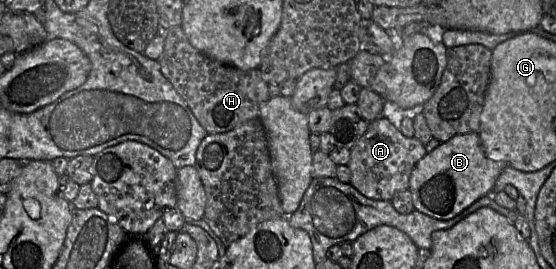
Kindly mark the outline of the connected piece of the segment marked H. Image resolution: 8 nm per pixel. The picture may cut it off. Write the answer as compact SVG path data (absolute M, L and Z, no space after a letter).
M182 26L173 27L165 32L164 50L158 62L162 74L171 82L198 122L210 134L225 133L248 120L259 118L261 106L270 98L269 84L263 79L259 68L244 71L210 58L190 44Z

